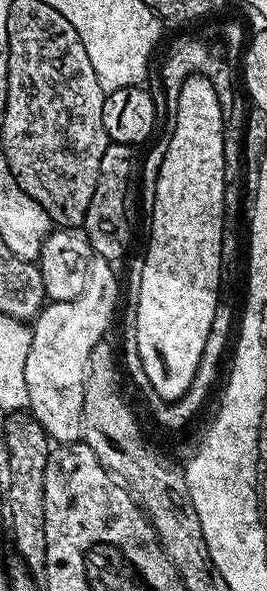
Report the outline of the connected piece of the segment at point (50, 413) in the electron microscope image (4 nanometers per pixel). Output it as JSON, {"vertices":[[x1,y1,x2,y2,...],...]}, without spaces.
{"vertices":[[99,256,93,257,90,268,88,269,88,283,82,292,82,296,78,296,74,300,66,300,65,302,48,302,36,315,31,323,32,343,30,344,30,352,26,352,26,392,28,393,28,410,33,414,35,425,39,427,43,433,47,434,49,439,56,444,67,444,69,442,81,441,84,432,84,381,88,379,88,361,90,360,90,352,94,352,94,344,98,344,105,337,104,334,108,330,108,325,112,322,112,317,117,317,118,307,122,302,122,286,120,290,120,282,116,279,116,274,112,271,113,263,107,258]]}

